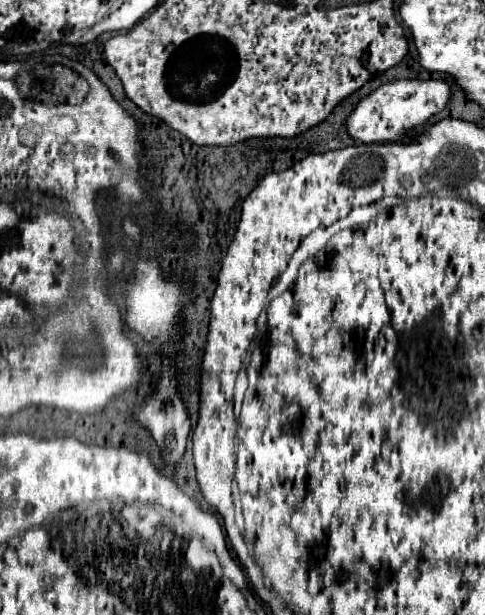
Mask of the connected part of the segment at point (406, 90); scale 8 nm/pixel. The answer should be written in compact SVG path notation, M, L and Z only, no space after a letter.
M445 77L399 79L383 83L357 103L353 113L347 117L347 133L351 139L357 139L361 143L377 143L377 141L411 143L415 137L413 129L427 123L433 115L443 111L451 99L451 93L453 91Z

